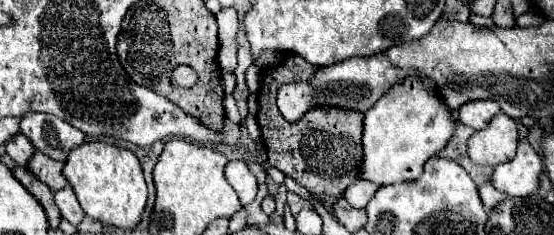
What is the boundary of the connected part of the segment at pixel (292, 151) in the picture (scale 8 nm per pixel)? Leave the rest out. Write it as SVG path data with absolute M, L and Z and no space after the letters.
M292 52L286 54L280 64L270 66L270 68L262 68L262 86L258 90L258 112L256 112L256 118L258 118L258 126L262 130L262 142L266 146L270 166L278 168L280 172L284 172L286 176L296 180L302 188L306 188L308 192L316 194L324 202L324 208L334 216L334 210L330 208L330 204L334 204L334 200L342 198L342 192L346 192L346 188L358 180L358 166L362 166L364 114L362 112L354 112L354 110L342 110L342 108L312 108L312 110L308 110L304 114L304 118L298 124L286 122L282 118L280 110L276 108L276 92L278 92L278 88L282 84L290 84L290 82L310 82L314 72L316 72L316 68L312 64L308 64L298 54L292 54Z

